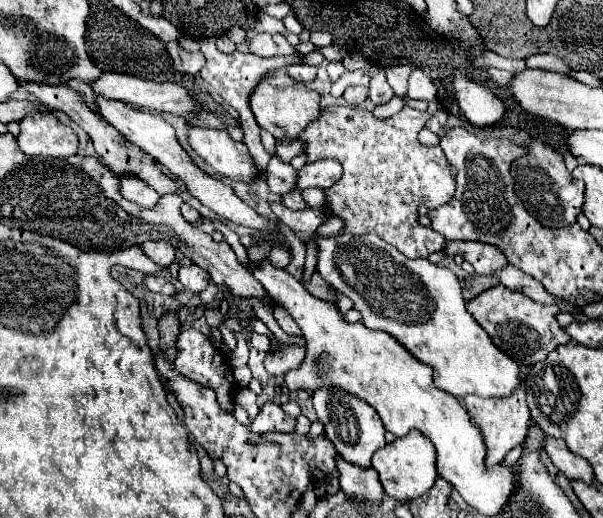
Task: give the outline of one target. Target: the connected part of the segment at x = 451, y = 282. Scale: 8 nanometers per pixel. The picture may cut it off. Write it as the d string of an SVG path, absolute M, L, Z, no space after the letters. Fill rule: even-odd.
M342 235L342 237L326 237L318 239L318 265L322 279L336 287L342 295L350 297L354 309L362 313L362 323L368 329L380 329L396 337L416 359L428 363L434 369L434 385L456 397L464 399L466 395L478 397L510 397L516 387L520 387L520 367L506 353L500 353L488 337L476 325L474 317L466 311L466 301L462 299L458 277L452 269L444 265L434 265L428 259L408 259L404 253L388 245L378 235Z

